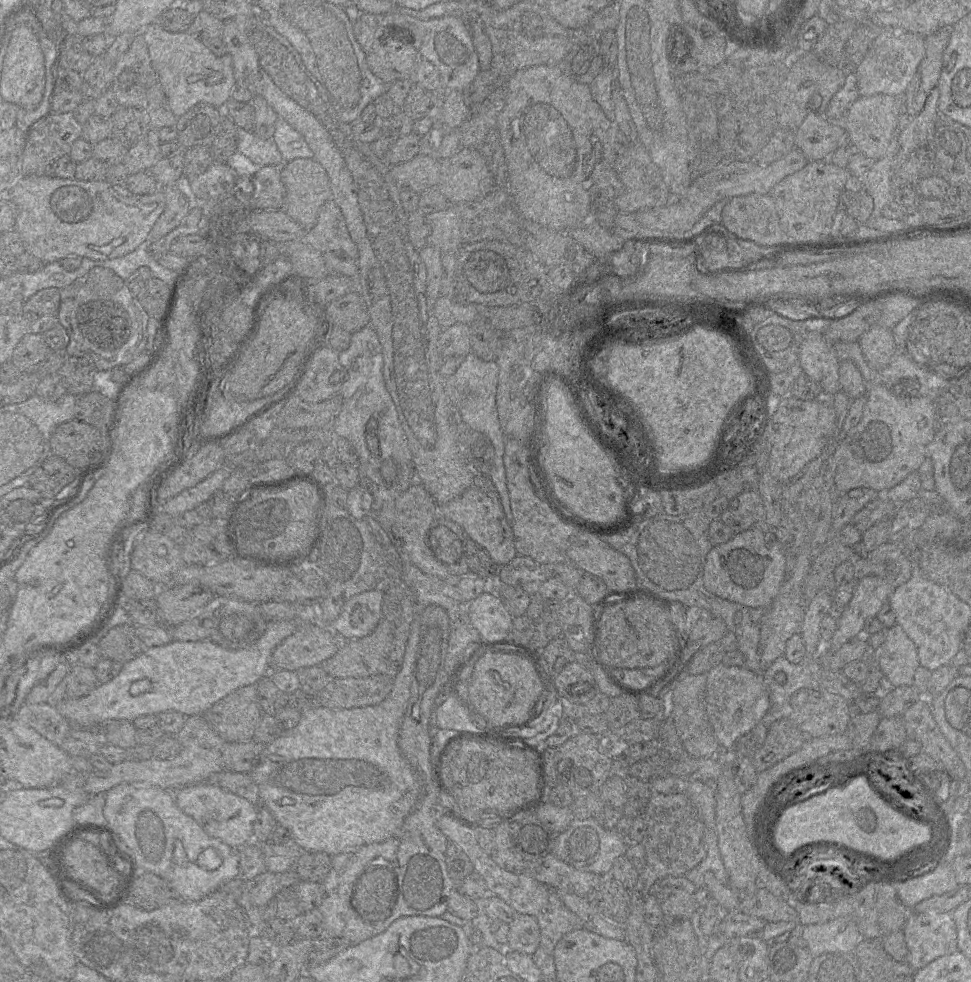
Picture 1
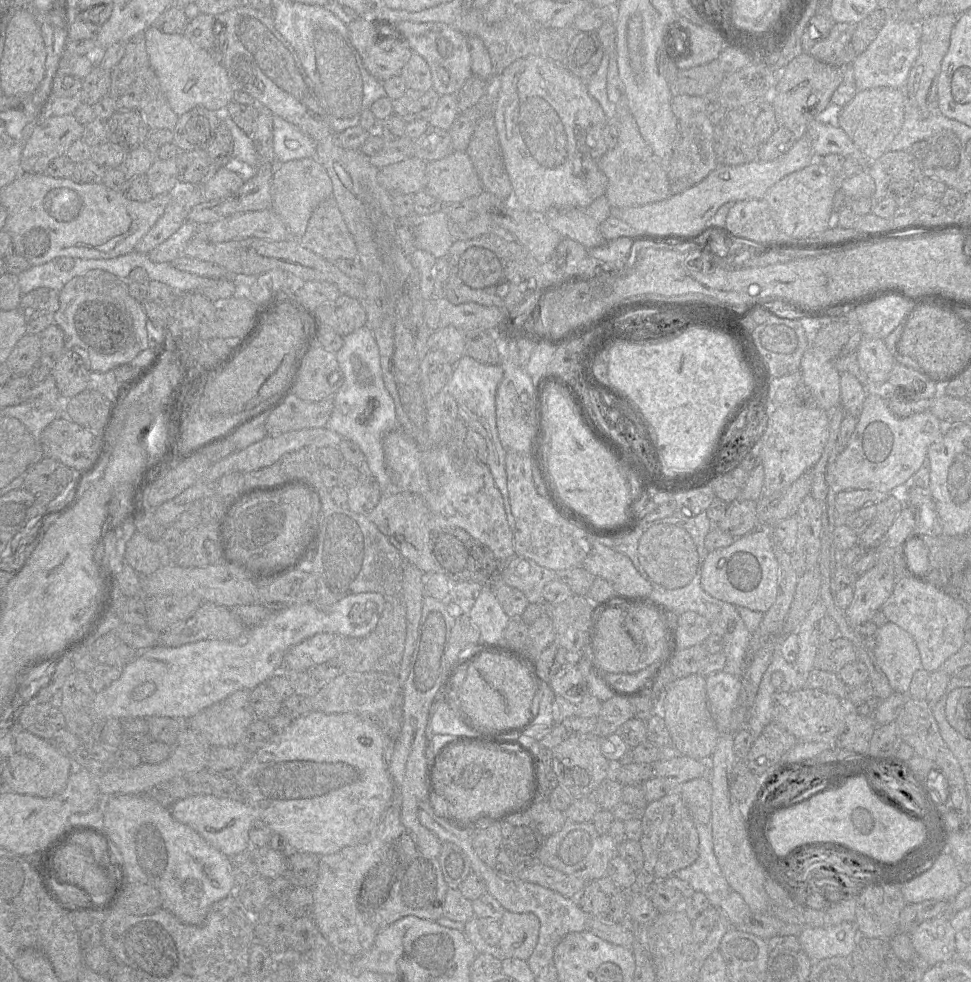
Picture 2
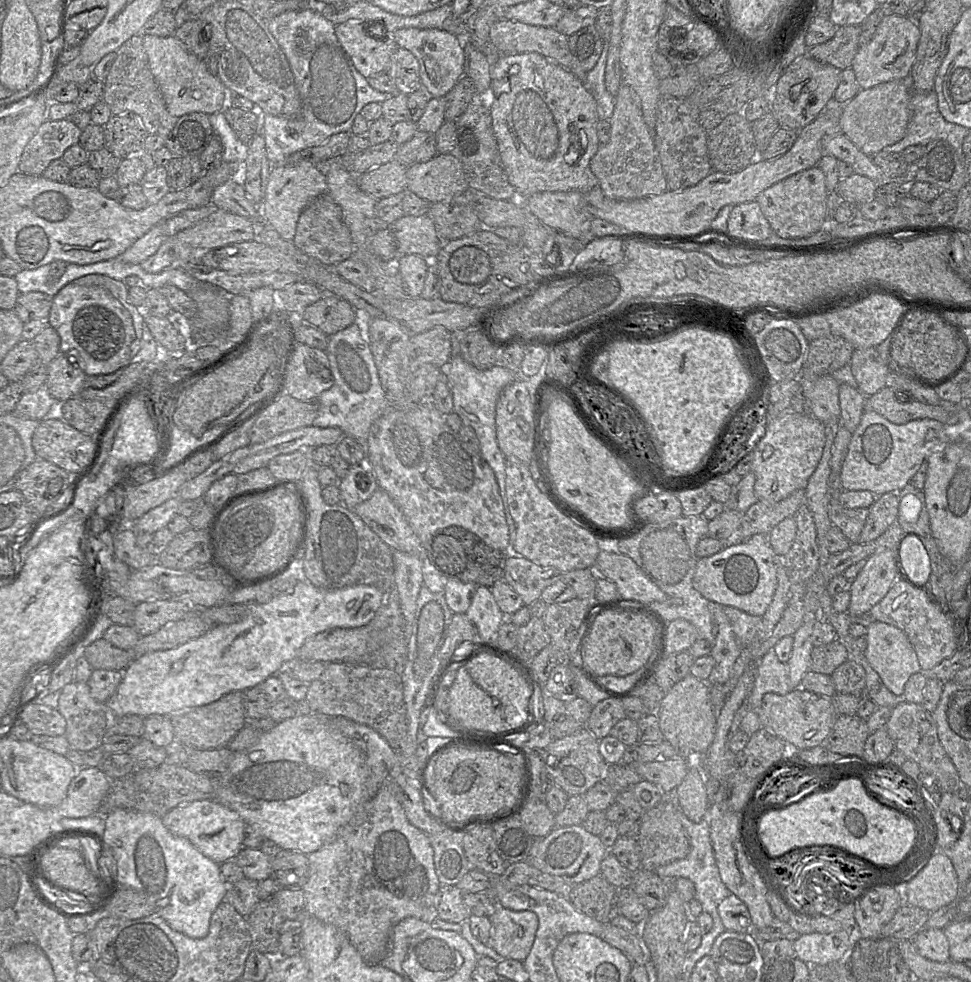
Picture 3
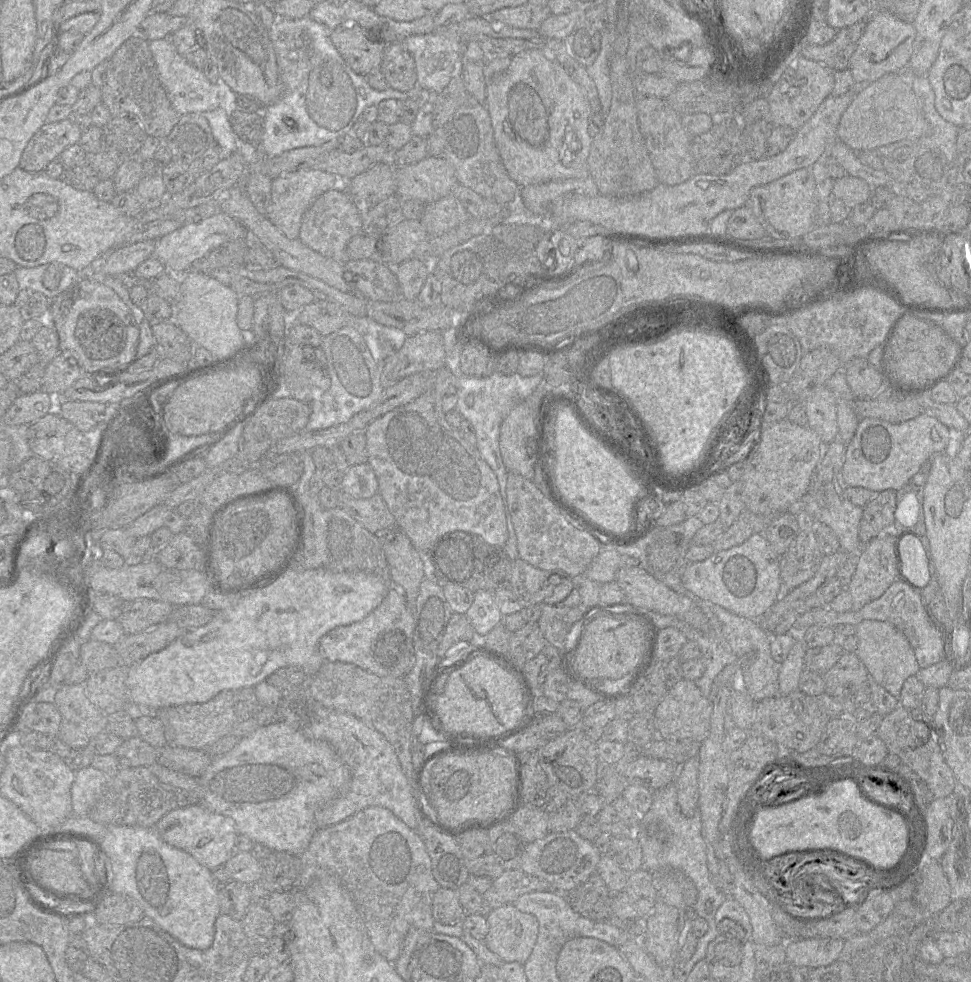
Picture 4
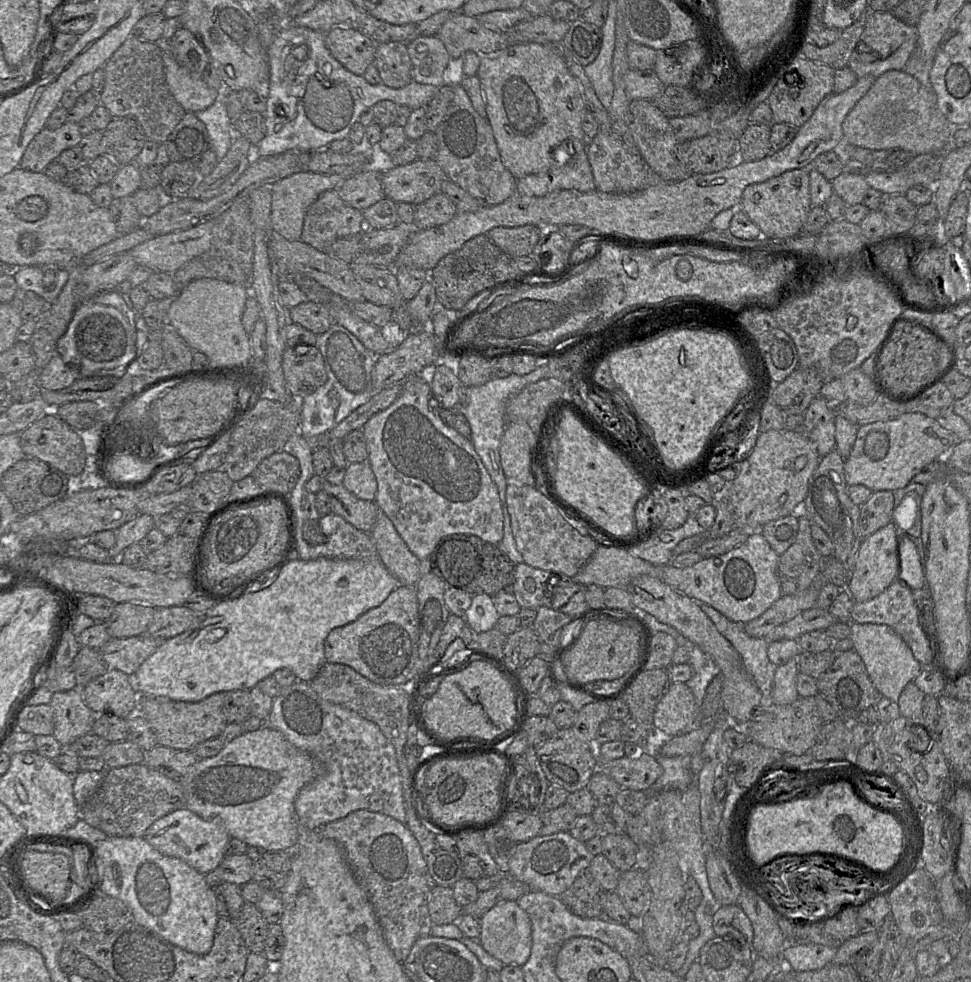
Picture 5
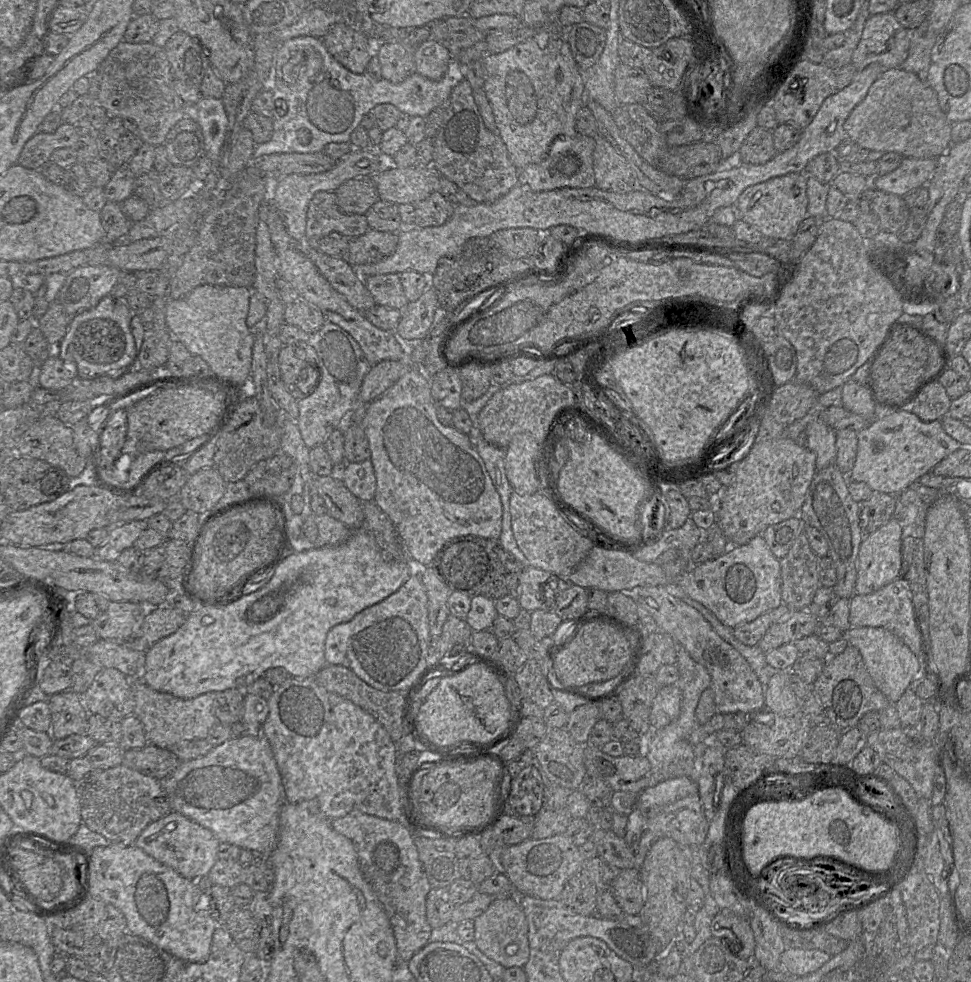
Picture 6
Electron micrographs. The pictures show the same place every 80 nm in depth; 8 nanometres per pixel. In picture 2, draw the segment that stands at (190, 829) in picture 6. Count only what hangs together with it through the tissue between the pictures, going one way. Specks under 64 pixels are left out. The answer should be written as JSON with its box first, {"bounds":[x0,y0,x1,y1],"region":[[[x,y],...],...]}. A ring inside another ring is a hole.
{"bounds":[170,795,258,857],"region":[[[194,795],[175,802],[170,807],[172,817],[195,830],[212,847],[230,857],[250,848],[249,829],[258,818],[254,809],[242,800]]]}

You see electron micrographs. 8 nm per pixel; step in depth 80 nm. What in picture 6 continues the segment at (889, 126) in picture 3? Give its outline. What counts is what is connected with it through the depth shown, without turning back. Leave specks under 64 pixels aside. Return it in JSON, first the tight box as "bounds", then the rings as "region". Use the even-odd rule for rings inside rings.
{"bounds":[843,68,952,158],"region":[[[899,68],[884,69],[870,86],[866,97],[848,115],[843,128],[849,140],[869,151],[896,152],[909,158],[937,158],[951,145],[952,123],[941,110],[936,92],[919,77]]]}

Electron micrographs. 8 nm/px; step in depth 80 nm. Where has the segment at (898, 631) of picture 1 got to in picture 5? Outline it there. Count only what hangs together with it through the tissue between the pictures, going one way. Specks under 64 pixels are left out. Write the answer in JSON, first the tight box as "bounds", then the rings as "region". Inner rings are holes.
{"bounds":[849,623,924,703],"region":[[[851,623],[849,638],[852,640],[853,649],[862,659],[878,693],[897,703],[904,687],[913,681],[924,668],[915,659],[909,646],[894,630],[883,624]]]}

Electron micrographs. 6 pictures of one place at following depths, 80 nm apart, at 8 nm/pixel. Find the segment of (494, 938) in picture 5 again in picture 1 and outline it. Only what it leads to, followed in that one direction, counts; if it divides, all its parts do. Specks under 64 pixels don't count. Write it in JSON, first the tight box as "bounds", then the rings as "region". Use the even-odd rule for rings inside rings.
{"bounds":[506,914,540,955],"region":[[[518,914],[509,924],[506,950],[533,955],[540,944],[540,928],[537,919],[527,914]]]}

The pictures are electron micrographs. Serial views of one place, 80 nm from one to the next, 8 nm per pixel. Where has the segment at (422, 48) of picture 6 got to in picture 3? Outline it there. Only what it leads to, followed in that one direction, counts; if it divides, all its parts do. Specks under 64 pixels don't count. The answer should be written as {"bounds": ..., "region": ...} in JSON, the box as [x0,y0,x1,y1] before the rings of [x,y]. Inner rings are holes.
{"bounds":[391,28,464,97],"region":[[[401,28],[391,34],[397,47],[409,50],[419,62],[422,88],[432,97],[444,97],[464,75],[463,41],[441,29]]]}

